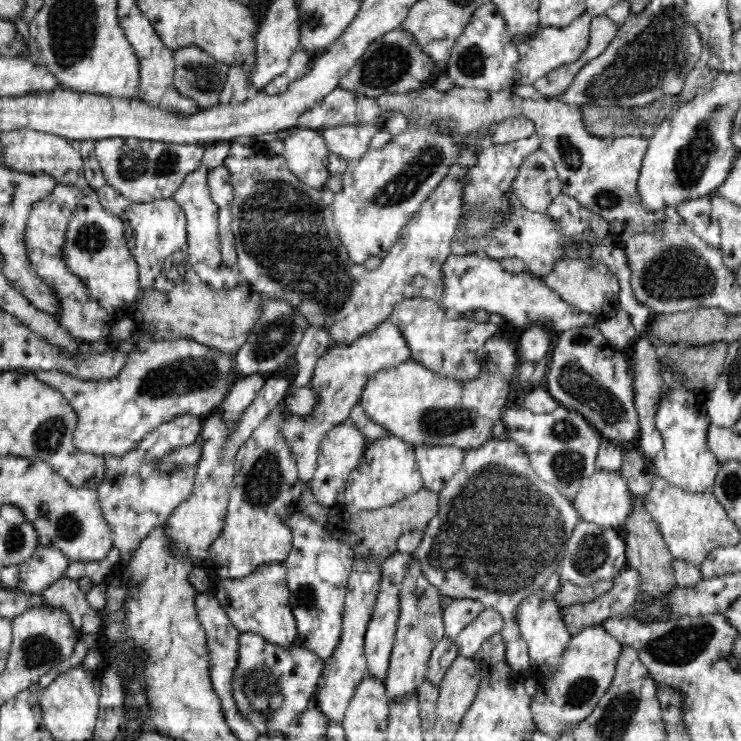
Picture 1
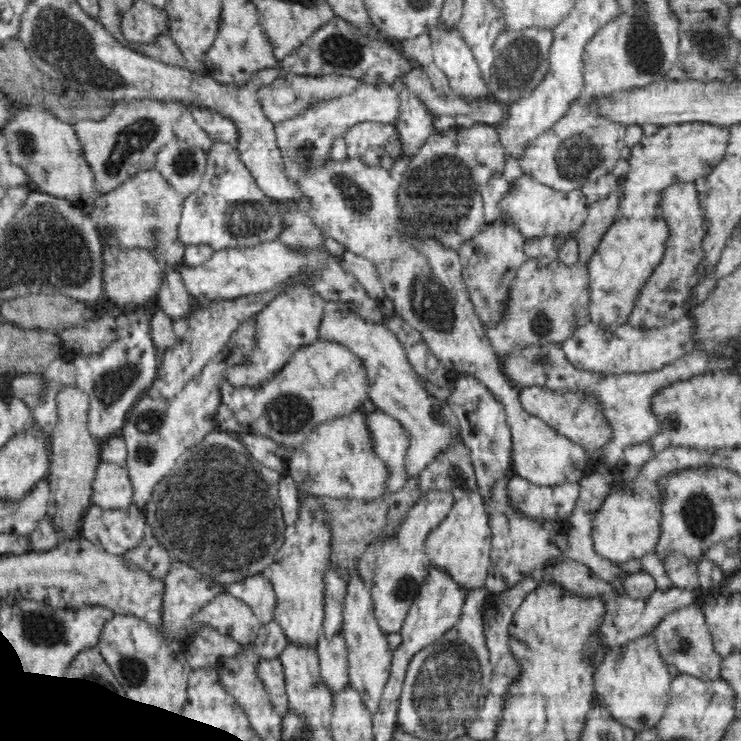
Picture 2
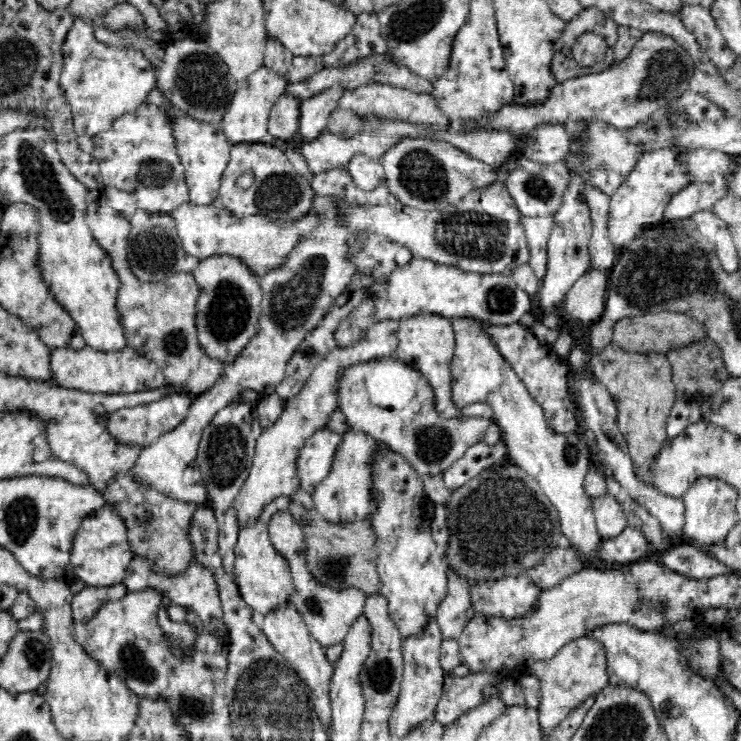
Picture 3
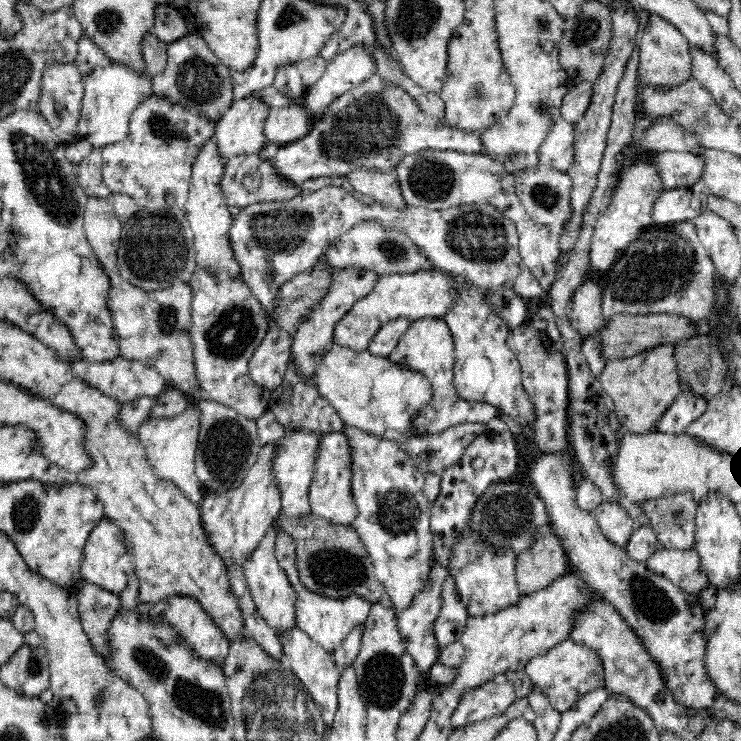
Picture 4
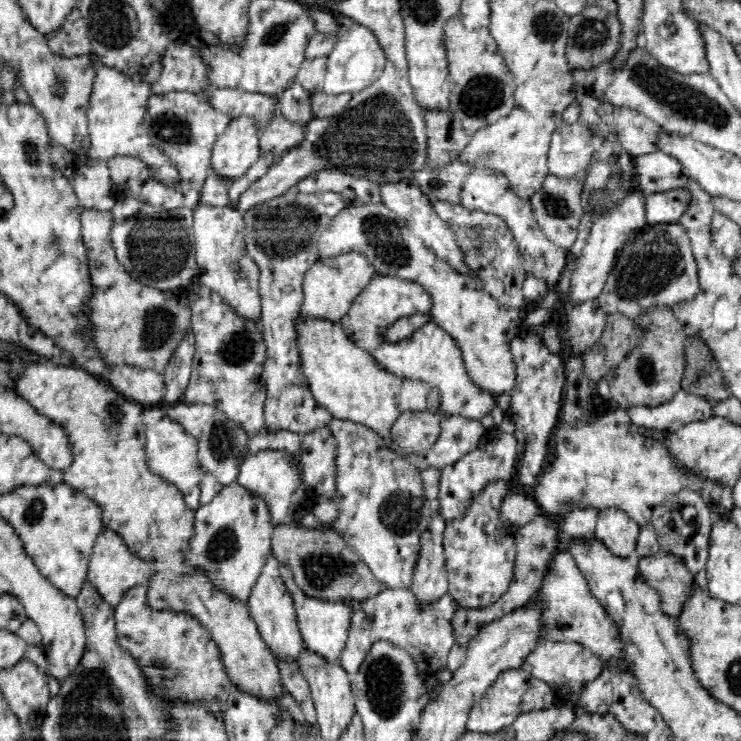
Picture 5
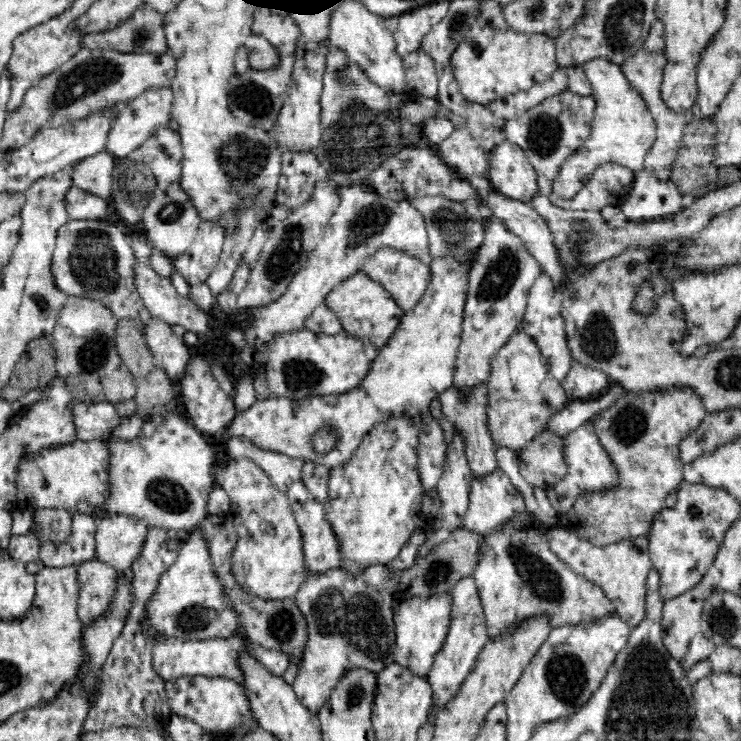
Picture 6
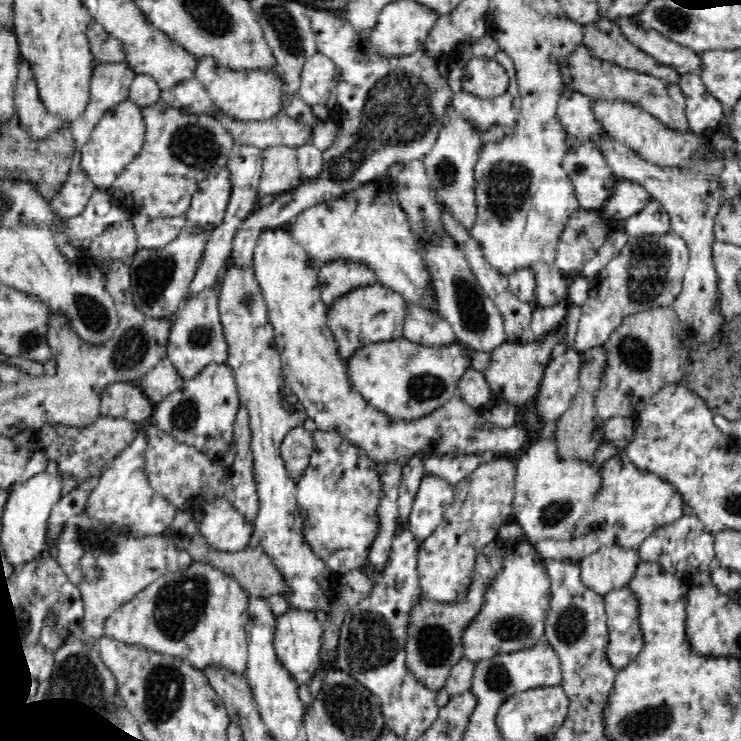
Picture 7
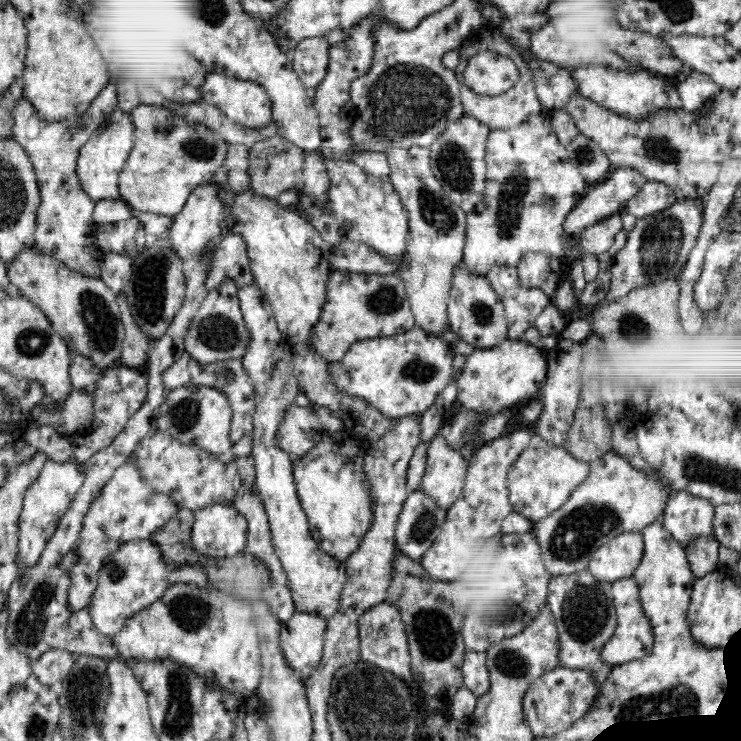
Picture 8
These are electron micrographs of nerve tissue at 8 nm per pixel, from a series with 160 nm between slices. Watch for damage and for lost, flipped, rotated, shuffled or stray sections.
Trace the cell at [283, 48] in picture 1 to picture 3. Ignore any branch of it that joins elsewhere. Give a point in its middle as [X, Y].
[246, 121]

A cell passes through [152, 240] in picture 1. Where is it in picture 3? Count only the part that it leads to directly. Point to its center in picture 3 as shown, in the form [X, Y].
[262, 244]

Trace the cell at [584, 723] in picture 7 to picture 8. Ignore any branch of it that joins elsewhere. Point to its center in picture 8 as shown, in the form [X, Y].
[585, 608]

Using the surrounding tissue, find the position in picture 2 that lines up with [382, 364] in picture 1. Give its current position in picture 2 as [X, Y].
[335, 347]

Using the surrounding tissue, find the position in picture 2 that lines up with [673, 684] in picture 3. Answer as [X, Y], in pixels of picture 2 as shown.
[41, 665]

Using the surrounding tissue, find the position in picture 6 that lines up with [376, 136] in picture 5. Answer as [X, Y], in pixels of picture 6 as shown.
[364, 136]

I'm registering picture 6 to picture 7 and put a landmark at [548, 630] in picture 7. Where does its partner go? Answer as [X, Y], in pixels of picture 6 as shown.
[180, 614]

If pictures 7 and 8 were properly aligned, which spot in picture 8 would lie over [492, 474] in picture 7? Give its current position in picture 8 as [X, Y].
[500, 460]

